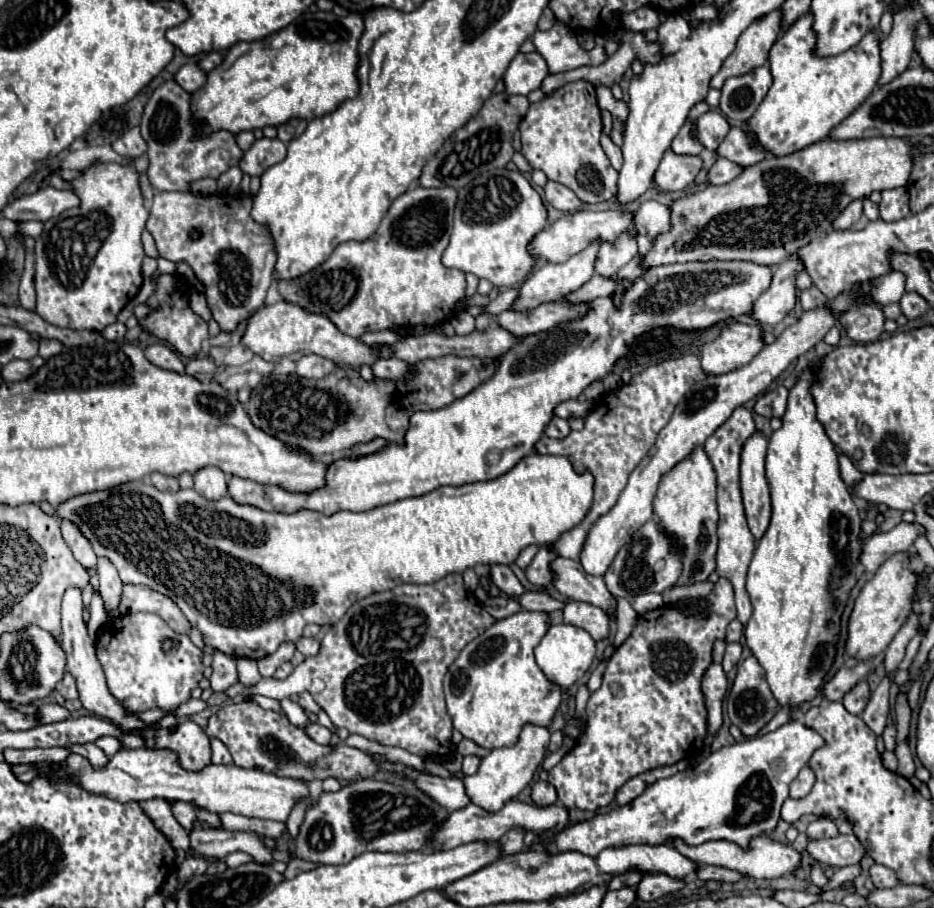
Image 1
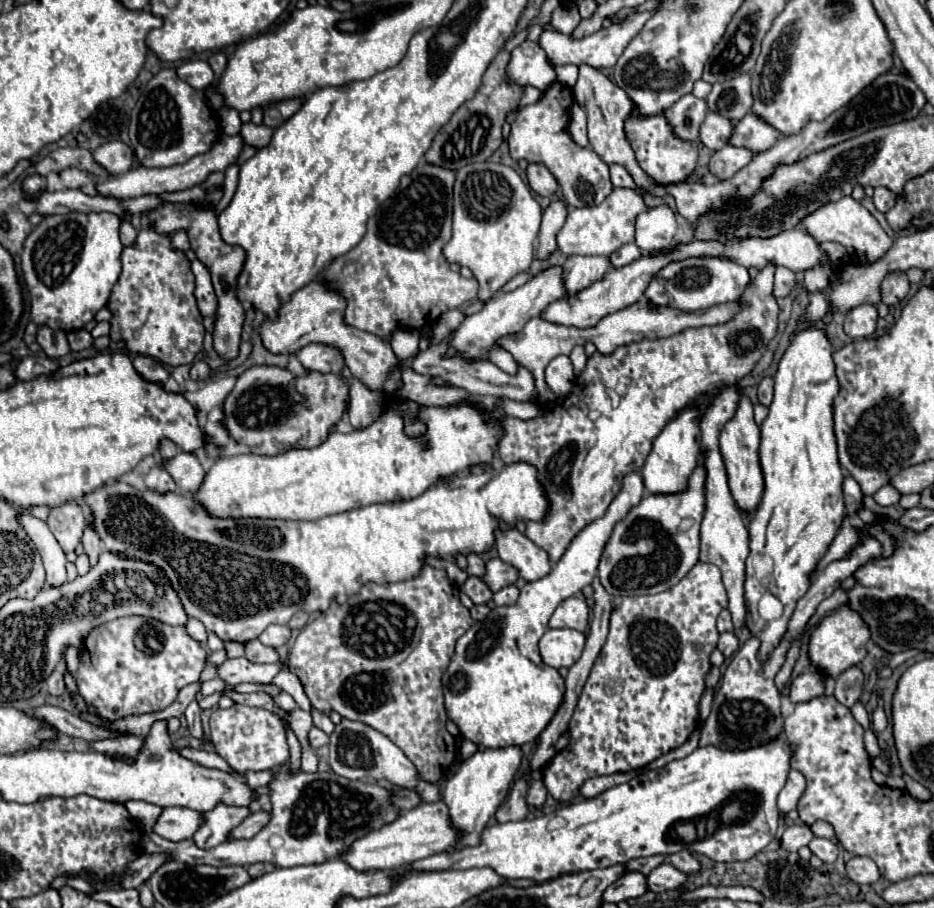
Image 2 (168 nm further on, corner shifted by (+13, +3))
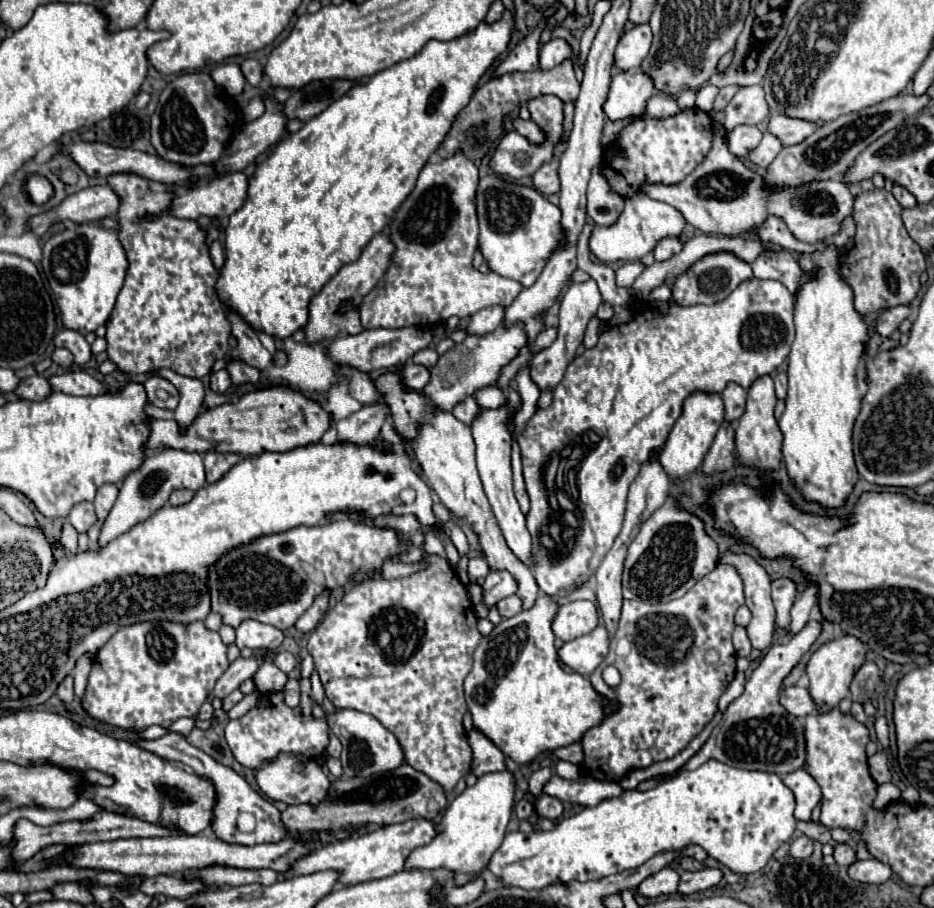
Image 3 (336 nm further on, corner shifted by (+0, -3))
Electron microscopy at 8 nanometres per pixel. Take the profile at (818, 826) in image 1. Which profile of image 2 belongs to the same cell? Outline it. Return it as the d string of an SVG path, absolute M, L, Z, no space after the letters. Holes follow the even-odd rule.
M793 823L785 829L785 833L781 837L781 847L787 851L797 851L799 847L807 845L811 839L813 839L813 831L809 825Z

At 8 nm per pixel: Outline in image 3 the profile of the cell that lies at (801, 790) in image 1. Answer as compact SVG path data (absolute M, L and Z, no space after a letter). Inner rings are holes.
M798 769L798 771L788 773L786 777L782 777L782 783L794 793L794 799L796 799L794 817L798 821L808 821L812 811L814 811L814 807L818 805L818 801L822 797L820 787L814 781L814 777L808 771Z

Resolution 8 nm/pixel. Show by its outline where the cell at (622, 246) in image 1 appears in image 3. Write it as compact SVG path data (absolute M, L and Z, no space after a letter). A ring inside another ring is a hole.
M588 279L586 283L572 283L568 287L568 291L564 293L562 303L560 303L558 337L554 339L554 343L550 347L534 353L534 357L530 359L530 377L538 385L540 391L554 389L562 381L568 363L574 359L576 349L582 345L586 325L588 325L590 317L596 315L596 309L600 307L600 303L602 303L602 295L598 293L598 285L594 285L594 279Z

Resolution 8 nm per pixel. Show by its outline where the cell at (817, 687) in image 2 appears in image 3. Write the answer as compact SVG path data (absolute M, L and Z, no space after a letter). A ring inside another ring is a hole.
M798 685L782 689L780 703L794 717L806 717L806 715L810 715L814 711L814 703L810 701L808 689L806 687L798 687Z

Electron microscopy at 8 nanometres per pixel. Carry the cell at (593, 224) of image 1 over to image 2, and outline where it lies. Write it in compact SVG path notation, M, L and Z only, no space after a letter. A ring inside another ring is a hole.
M613 189L613 193L597 207L571 207L567 221L557 233L557 251L565 255L611 255L621 245L633 241L635 217L645 211L643 197L631 189Z

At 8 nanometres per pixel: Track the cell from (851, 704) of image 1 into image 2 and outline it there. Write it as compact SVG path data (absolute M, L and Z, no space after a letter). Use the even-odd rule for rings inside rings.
M849 667L837 677L833 695L841 705L853 707L859 701L861 693L863 693L863 673L859 667Z

